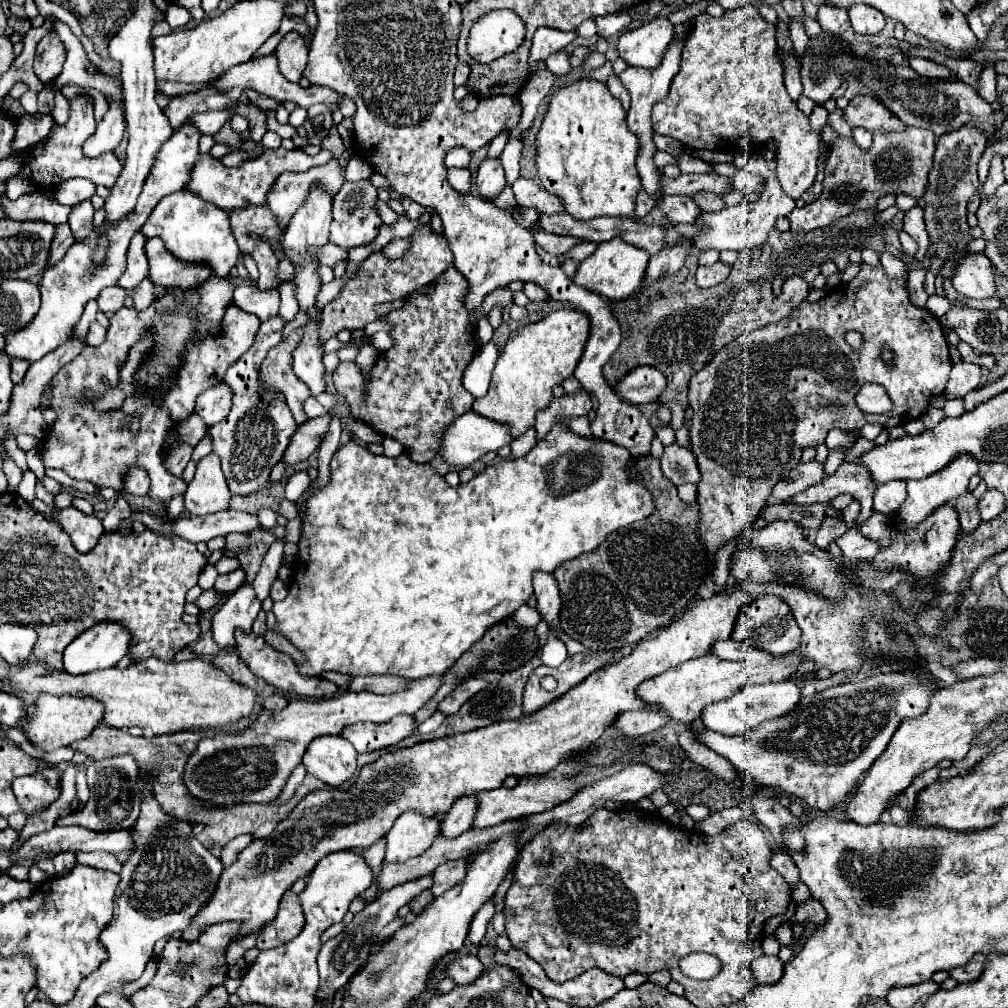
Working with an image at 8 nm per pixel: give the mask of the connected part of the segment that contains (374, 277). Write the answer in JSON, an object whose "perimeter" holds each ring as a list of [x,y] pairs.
{"perimeter":[[[419,225],[411,235],[411,245],[407,253],[399,259],[387,259],[381,251],[371,253],[365,261],[361,261],[355,277],[351,277],[343,287],[341,293],[325,305],[321,313],[321,345],[337,335],[341,329],[361,331],[367,323],[379,319],[373,311],[375,303],[395,301],[405,297],[407,293],[417,291],[419,287],[429,285],[435,281],[447,267],[453,265],[453,253],[447,245],[447,239],[431,229],[431,225]]]}

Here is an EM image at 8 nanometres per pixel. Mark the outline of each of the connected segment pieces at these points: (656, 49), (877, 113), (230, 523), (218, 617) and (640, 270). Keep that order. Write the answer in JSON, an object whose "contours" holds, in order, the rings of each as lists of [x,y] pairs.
{"contours":[[[[655,17],[633,31],[625,31],[619,37],[617,51],[629,65],[657,67],[669,41],[675,35],[675,27],[667,17]]],[[[857,95],[849,101],[849,105],[843,109],[845,121],[849,123],[849,127],[865,127],[871,133],[873,131],[901,131],[905,125],[889,111],[885,109],[881,103],[877,103],[877,99],[873,95]]],[[[231,509],[213,513],[213,515],[181,519],[171,525],[167,525],[161,517],[155,517],[151,513],[133,513],[129,519],[141,521],[143,525],[151,527],[159,535],[179,535],[183,539],[189,539],[191,543],[199,543],[199,541],[207,543],[217,535],[251,533],[253,529],[259,529],[257,515],[251,515],[245,511],[231,511]]],[[[243,585],[227,597],[227,601],[211,617],[211,637],[219,649],[235,647],[235,631],[251,633],[251,625],[261,609],[253,587]]],[[[615,237],[613,241],[599,243],[597,251],[579,263],[573,283],[577,283],[579,287],[585,287],[587,291],[593,291],[609,301],[625,301],[641,287],[641,281],[643,281],[645,269],[647,269],[647,261],[649,261],[647,251]]]]}

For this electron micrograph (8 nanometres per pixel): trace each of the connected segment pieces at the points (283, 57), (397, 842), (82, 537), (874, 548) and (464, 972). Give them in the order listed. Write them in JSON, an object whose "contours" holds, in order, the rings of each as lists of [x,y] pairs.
{"contours":[[[[287,33],[281,39],[281,43],[277,45],[277,49],[273,53],[277,55],[279,71],[283,73],[285,79],[299,83],[301,73],[307,65],[307,51],[309,51],[309,47],[303,43],[299,33]]],[[[415,811],[403,813],[385,833],[385,863],[401,863],[421,855],[439,837],[439,819],[425,819]]],[[[75,507],[61,509],[55,513],[55,517],[59,519],[61,527],[67,531],[67,535],[71,537],[71,541],[79,553],[91,551],[105,531],[101,521],[95,515],[85,515]]],[[[851,527],[845,535],[841,535],[837,539],[837,545],[843,551],[843,559],[847,563],[855,563],[855,561],[871,561],[877,553],[879,553],[879,543],[871,541],[867,537],[863,537],[859,533],[857,527]]],[[[463,955],[459,959],[455,959],[449,967],[447,967],[447,975],[457,983],[457,985],[465,985],[471,983],[473,979],[477,979],[477,975],[483,975],[485,967],[483,963],[475,957],[475,955]]]]}

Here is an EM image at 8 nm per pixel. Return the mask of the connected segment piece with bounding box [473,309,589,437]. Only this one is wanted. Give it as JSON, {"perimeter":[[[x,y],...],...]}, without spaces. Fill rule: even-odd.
{"perimeter":[[[561,309],[549,313],[537,323],[523,325],[511,333],[499,361],[493,369],[491,385],[485,397],[475,399],[473,411],[499,423],[509,423],[513,437],[523,435],[535,421],[535,413],[545,409],[553,399],[551,389],[563,379],[571,377],[575,365],[583,353],[585,339],[589,335],[589,319],[581,311]]]}

